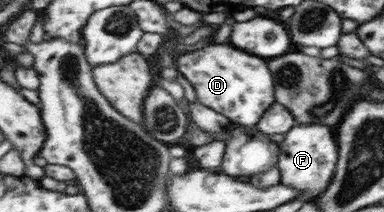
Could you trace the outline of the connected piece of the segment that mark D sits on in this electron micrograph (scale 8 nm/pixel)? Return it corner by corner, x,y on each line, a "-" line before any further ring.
213,44
193,52
181,52
174,62
179,74
193,87
198,103
222,114
231,124
255,126
261,114
275,102
273,80
265,60
249,56
227,44

